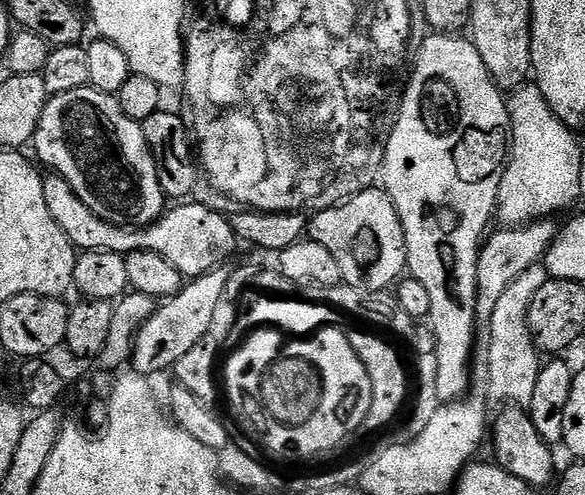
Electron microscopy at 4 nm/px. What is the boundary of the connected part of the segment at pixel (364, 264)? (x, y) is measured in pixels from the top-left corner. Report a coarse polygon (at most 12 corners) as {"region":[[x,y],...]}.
{"region":[[368,187],[316,212],[307,238],[343,284],[381,292],[406,269],[399,213]]}

